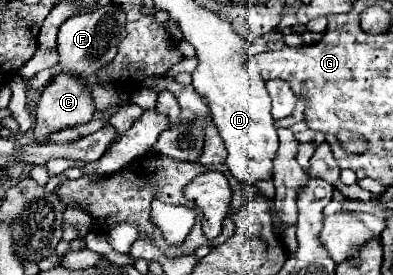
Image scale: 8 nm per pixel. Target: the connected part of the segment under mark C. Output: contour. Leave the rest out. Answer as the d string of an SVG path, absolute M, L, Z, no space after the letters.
M58 74L42 92L40 102L36 106L36 126L34 126L34 138L36 142L48 142L50 134L62 128L72 128L72 126L82 126L90 122L94 116L94 106L92 106L92 96L90 88L84 86L84 82L68 76L68 74Z

